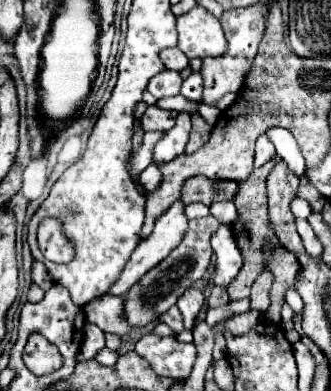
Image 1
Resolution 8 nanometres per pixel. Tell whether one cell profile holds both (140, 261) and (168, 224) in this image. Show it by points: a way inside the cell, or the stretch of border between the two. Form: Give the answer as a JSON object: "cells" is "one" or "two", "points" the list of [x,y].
{"cells":"one","points":[[157,246]]}

